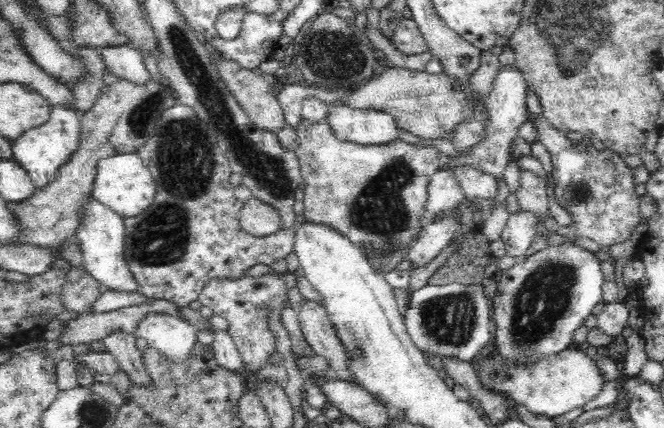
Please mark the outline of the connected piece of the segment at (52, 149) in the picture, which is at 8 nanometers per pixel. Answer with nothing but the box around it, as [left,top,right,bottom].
[13,104,82,189]

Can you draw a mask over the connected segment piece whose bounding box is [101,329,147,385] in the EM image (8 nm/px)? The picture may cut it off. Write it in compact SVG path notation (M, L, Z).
M122 329L110 331L103 336L105 350L112 353L132 383L147 382L147 372L142 362L142 350L136 348L136 335Z

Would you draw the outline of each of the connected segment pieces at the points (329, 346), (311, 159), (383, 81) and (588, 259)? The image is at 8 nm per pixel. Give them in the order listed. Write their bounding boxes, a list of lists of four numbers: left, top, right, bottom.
[[295,299,354,381],[293,120,440,249],[340,67,468,140],[493,242,602,361]]

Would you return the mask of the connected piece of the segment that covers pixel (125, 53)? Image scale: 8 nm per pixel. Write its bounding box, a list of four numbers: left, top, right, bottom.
[100,46,152,86]

